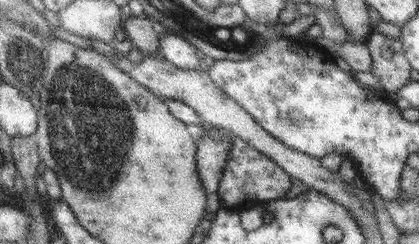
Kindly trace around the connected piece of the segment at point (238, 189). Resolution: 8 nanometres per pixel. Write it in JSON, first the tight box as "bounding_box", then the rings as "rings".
{"bounding_box":[217,137,291,214],"rings":[[[230,137],[228,158],[217,188],[221,207],[240,214],[244,210],[259,206],[261,202],[281,198],[291,186],[290,177],[276,165],[276,162],[272,162],[240,138]]]}

